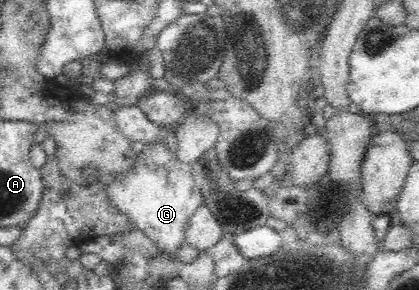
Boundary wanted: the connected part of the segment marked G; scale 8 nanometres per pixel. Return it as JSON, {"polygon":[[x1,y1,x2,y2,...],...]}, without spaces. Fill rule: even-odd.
{"polygon":[[173,131,166,139,146,146,138,157,138,163,132,167,132,171,120,183,112,183,106,188,110,202,129,217,134,228,146,234,160,252,172,254,172,256,177,256,178,249,186,245,186,229,189,219,197,207,203,204,200,188,192,176,192,164,181,163,180,159,177,159,176,151,177,140]]}

